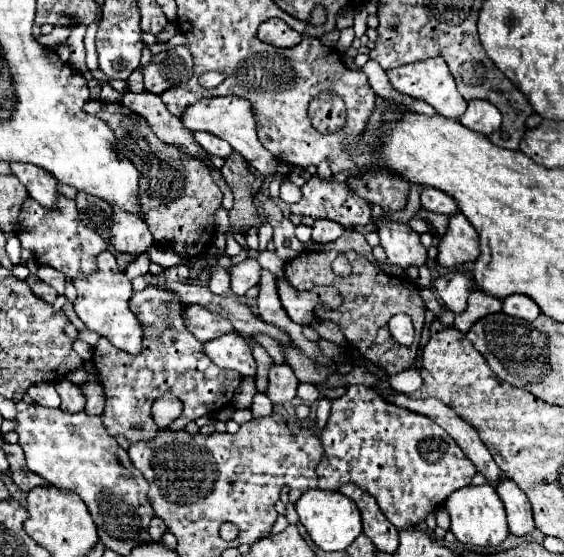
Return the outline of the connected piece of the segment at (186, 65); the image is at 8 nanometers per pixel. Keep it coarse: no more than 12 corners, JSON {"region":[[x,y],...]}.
{"region":[[186,46],[152,56],[140,66],[144,88],[162,94],[168,86],[192,78]]}

